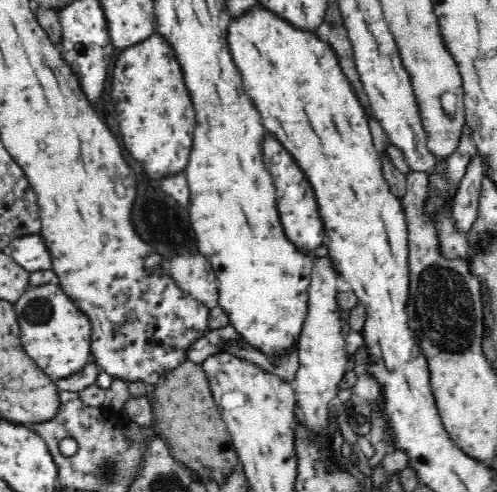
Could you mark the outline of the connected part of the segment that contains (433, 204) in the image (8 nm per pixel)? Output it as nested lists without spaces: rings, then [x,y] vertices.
[[[467,121],[462,125],[462,134],[455,149],[440,159],[435,171],[428,174],[428,195],[423,204],[423,215],[434,224],[451,209],[457,189],[467,173],[469,163],[479,148],[473,140],[473,132]]]

